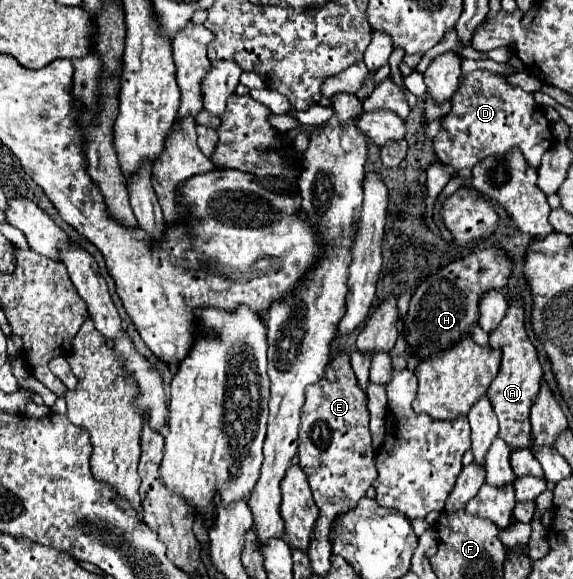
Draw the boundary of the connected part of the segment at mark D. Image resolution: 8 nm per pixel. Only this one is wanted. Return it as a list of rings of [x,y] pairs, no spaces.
[[[472,72],[464,76],[458,92],[452,98],[452,110],[442,120],[442,128],[434,138],[434,152],[438,160],[454,170],[468,170],[486,160],[488,156],[508,154],[514,148],[520,148],[528,166],[538,168],[542,156],[552,146],[550,122],[534,102],[530,92],[506,84],[504,78],[492,72]]]

